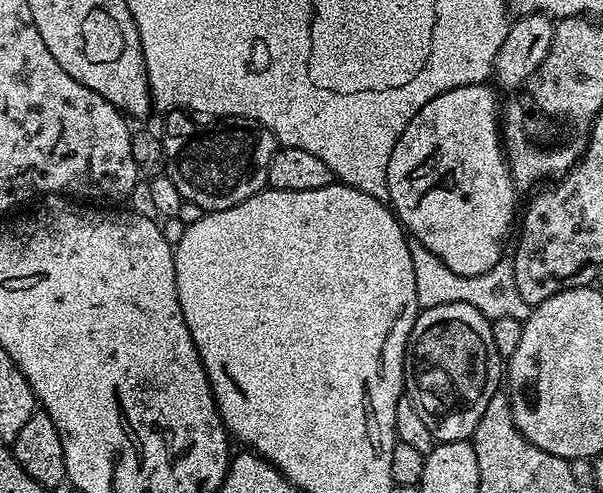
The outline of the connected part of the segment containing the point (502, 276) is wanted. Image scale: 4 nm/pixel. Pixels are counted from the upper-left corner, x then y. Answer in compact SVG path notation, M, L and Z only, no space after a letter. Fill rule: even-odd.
M417 241L410 243L410 256L412 273L416 277L416 297L419 308L425 309L444 303L467 303L490 319L516 317L524 321L530 315L531 304L526 303L524 297L520 297L520 289L516 289L513 258L503 257L492 270L472 277L464 277L460 273L452 273L452 269L448 269L448 265L440 261L440 257L424 249L424 245L420 245Z

